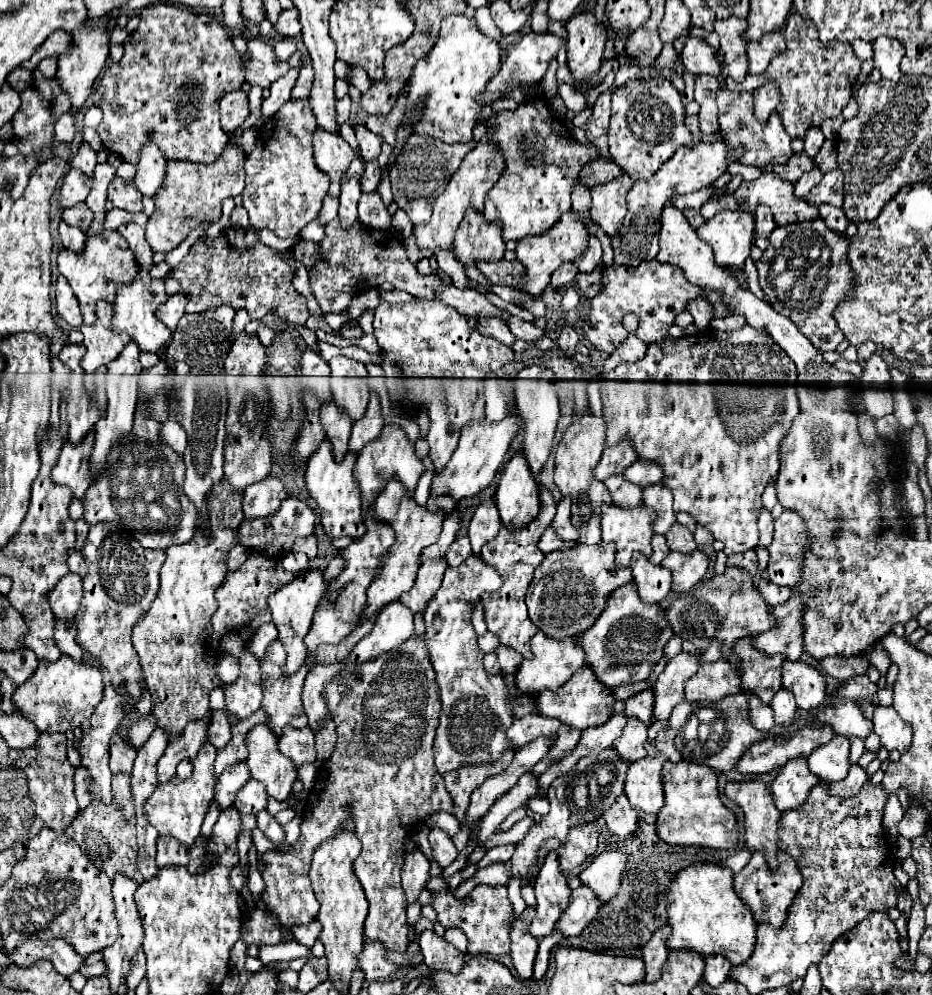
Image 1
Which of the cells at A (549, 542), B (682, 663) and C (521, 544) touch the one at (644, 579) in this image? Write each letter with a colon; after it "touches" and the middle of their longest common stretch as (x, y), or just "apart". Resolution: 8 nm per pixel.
A: apart
B: apart
C: apart

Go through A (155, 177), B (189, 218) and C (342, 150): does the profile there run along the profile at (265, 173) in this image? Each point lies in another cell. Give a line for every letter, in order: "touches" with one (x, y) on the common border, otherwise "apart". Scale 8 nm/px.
A: apart
B: touches (245, 174)
C: touches (316, 163)

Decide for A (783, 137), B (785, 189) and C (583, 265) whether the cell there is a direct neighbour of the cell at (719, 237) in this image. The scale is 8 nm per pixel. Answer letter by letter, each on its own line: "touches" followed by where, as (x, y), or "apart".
A: apart
B: touches (746, 211)
C: apart

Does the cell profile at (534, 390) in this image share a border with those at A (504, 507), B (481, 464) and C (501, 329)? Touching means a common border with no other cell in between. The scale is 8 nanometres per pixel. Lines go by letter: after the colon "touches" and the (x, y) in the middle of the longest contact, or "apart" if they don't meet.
A: touches (527, 463)
B: touches (521, 420)
C: apart

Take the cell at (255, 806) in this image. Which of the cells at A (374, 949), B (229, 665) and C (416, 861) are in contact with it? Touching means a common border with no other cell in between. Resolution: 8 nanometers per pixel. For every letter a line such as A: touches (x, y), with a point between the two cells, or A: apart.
A: apart
B: apart
C: apart

